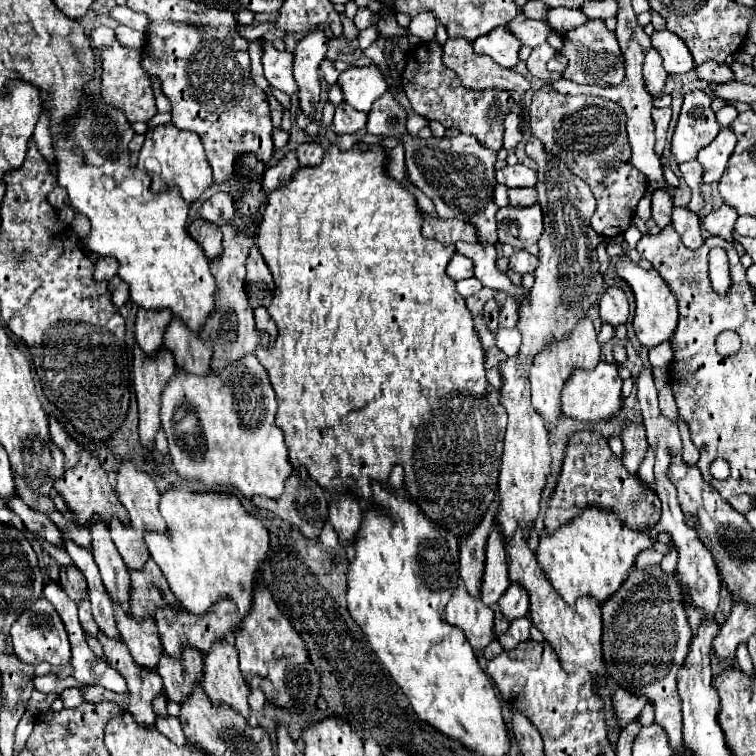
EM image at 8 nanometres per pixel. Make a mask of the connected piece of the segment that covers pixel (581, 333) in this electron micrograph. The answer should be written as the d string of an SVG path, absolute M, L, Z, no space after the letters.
M583 316L577 326L573 326L571 334L567 334L567 338L563 338L561 342L549 342L537 356L535 362L531 364L529 370L529 380L531 380L531 398L533 398L533 406L535 410L545 418L547 428L555 426L557 422L557 414L561 412L559 408L559 394L563 388L563 382L569 378L571 370L575 366L585 368L585 370L593 370L601 360L601 346L597 342L597 332L593 328L591 318Z

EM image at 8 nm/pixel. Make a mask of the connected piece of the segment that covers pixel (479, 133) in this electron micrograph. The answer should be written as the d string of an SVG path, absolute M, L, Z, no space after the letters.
M437 38L423 42L407 52L407 62L401 72L401 82L411 102L411 108L417 114L421 114L421 110L427 110L425 112L427 120L431 118L431 120L439 120L441 124L449 124L463 134L475 136L487 148L499 150L503 146L503 120L509 112L513 112L515 106L511 92L467 90L465 86L461 86L459 78L455 78L453 70L447 70L447 66L443 66L441 58L443 58L443 46L437 42Z

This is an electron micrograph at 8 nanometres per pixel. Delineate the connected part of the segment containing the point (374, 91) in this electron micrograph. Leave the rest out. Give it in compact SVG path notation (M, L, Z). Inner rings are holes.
M375 64L347 68L339 74L339 84L343 88L345 102L363 112L369 112L371 104L389 90L383 70Z

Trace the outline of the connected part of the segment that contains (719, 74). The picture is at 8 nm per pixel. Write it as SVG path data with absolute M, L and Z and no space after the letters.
M713 60L697 66L695 72L701 80L707 80L709 84L723 84L735 80L735 74L731 74L731 68L727 64L717 64Z

